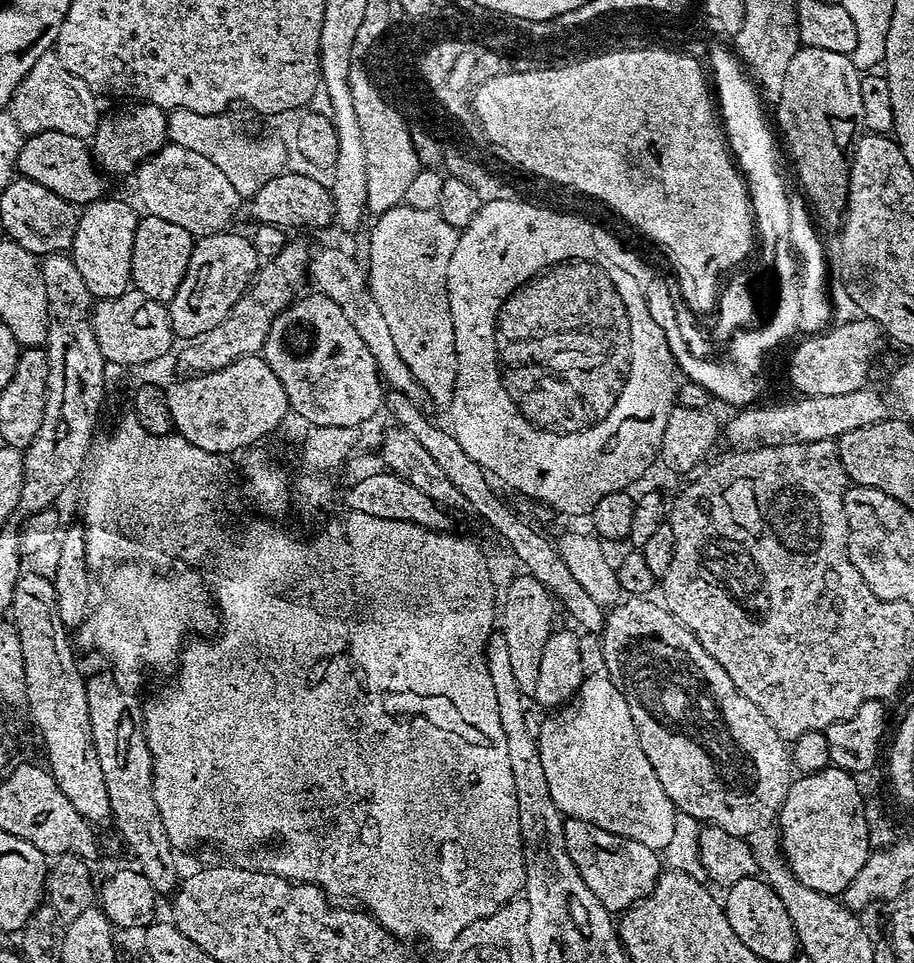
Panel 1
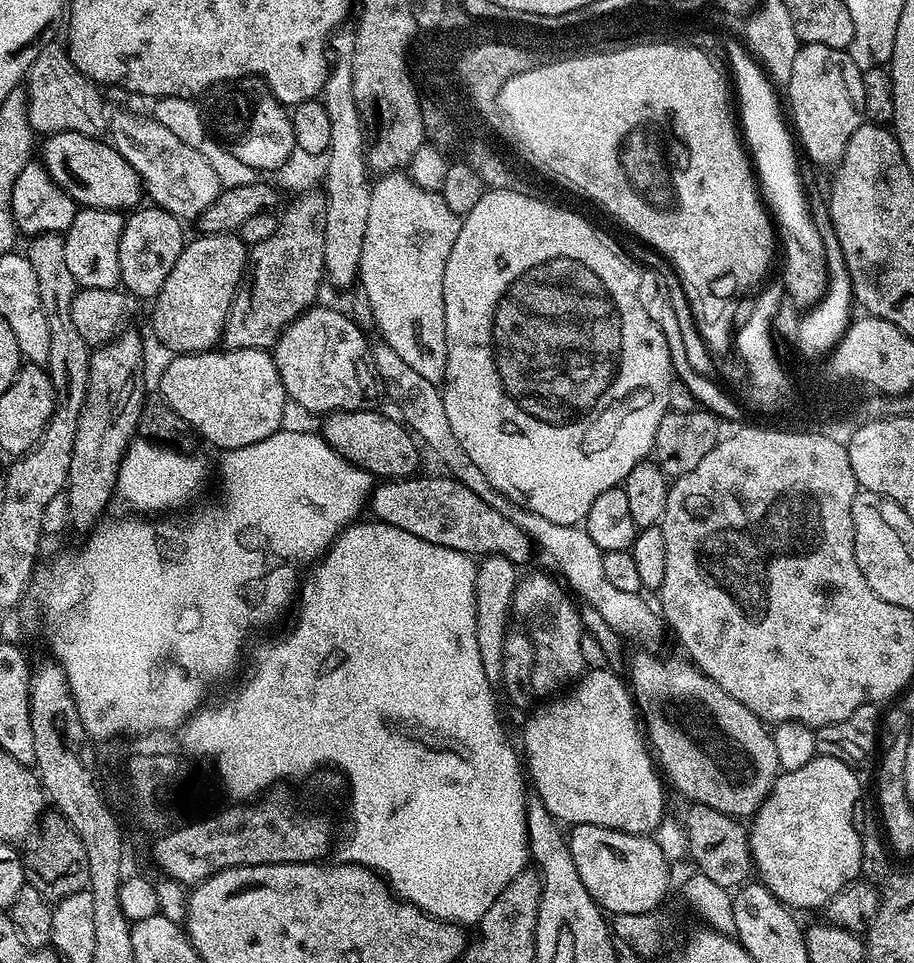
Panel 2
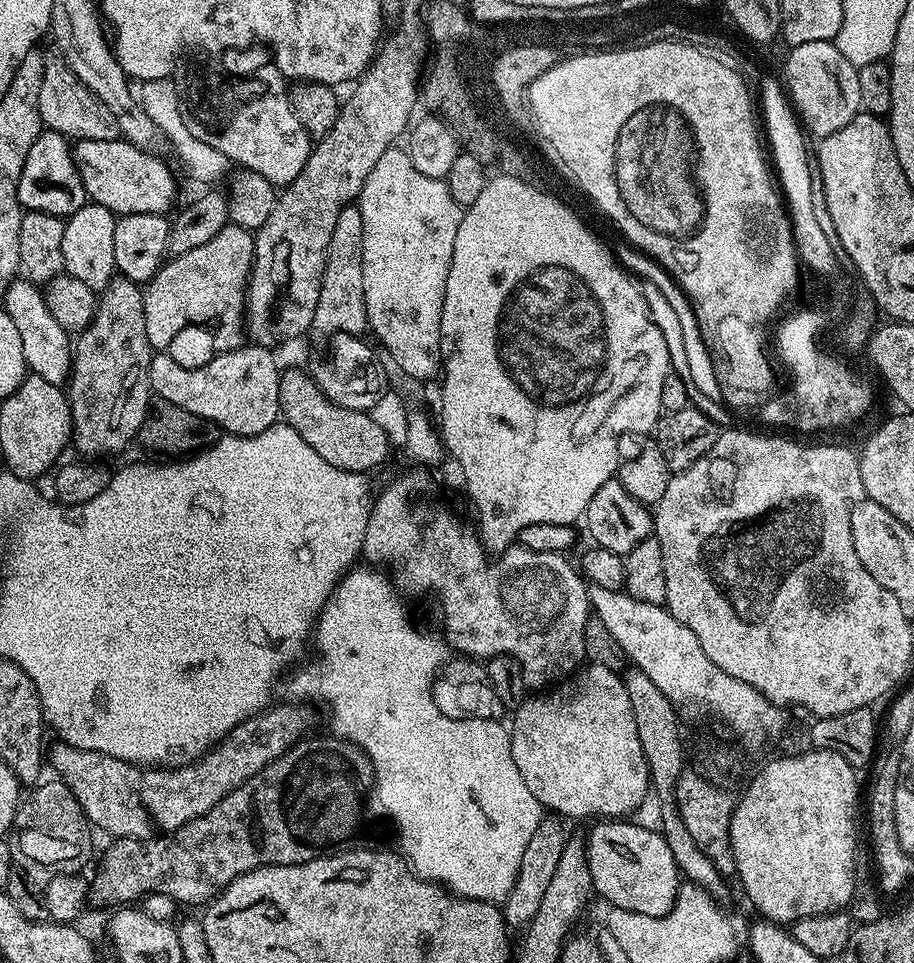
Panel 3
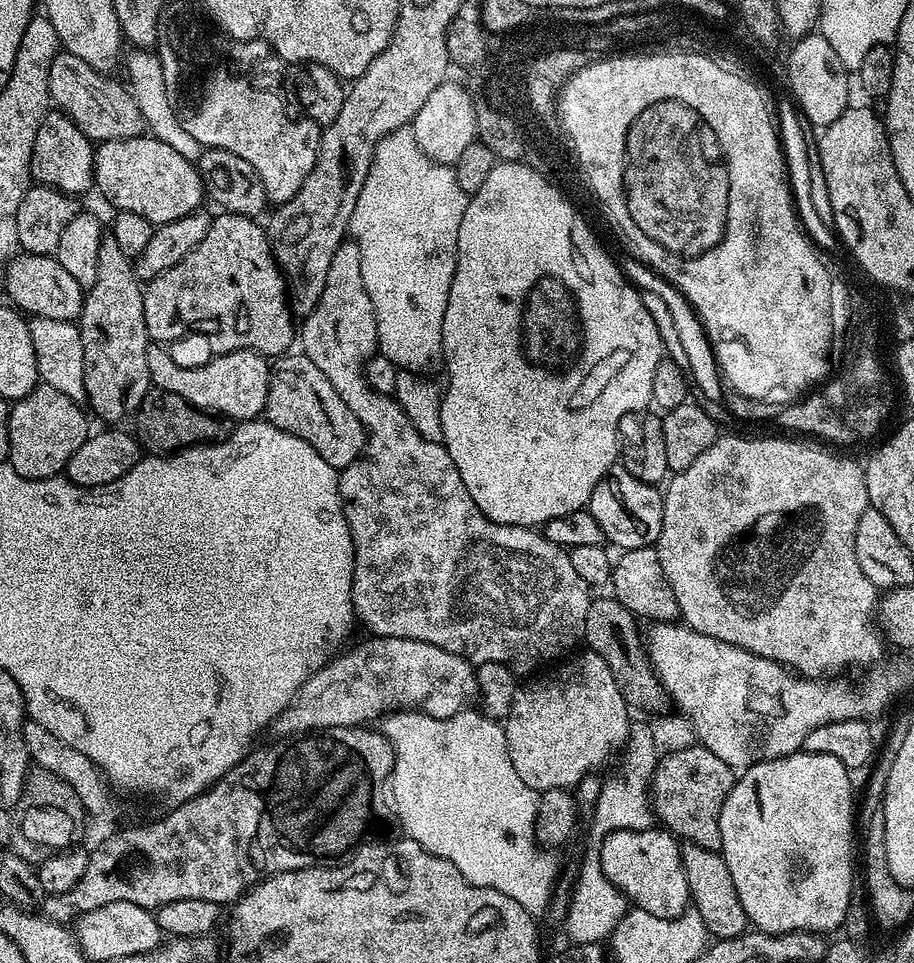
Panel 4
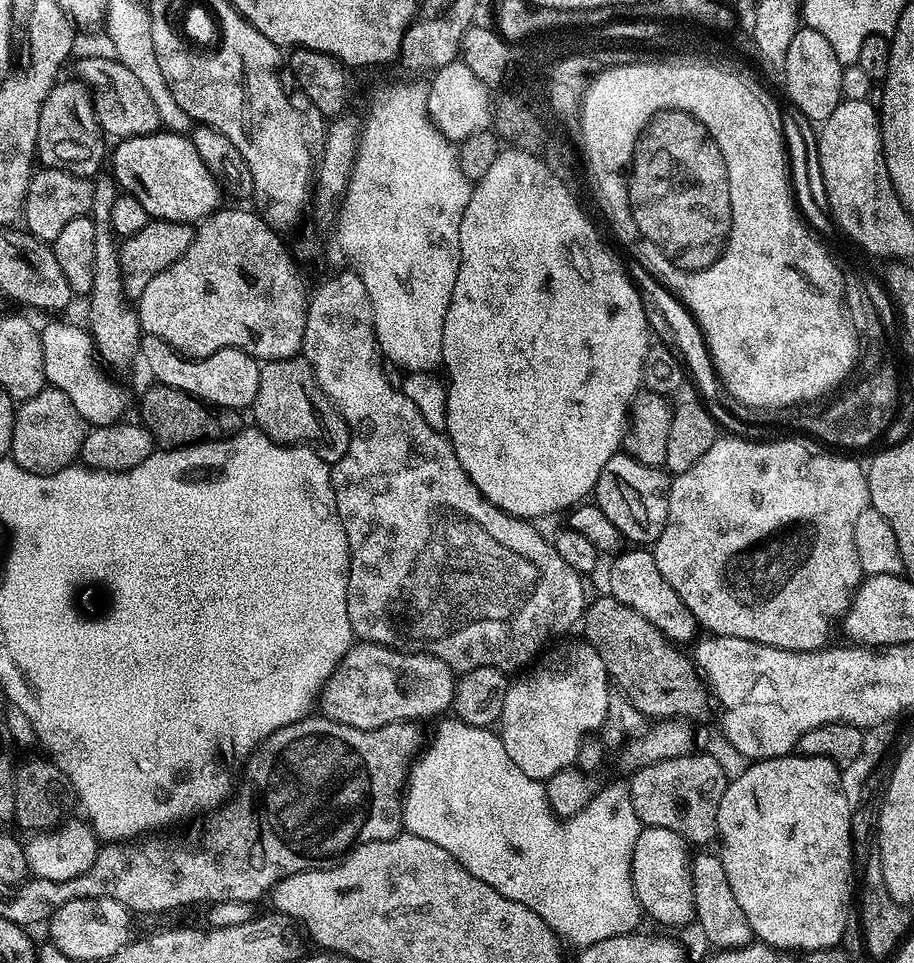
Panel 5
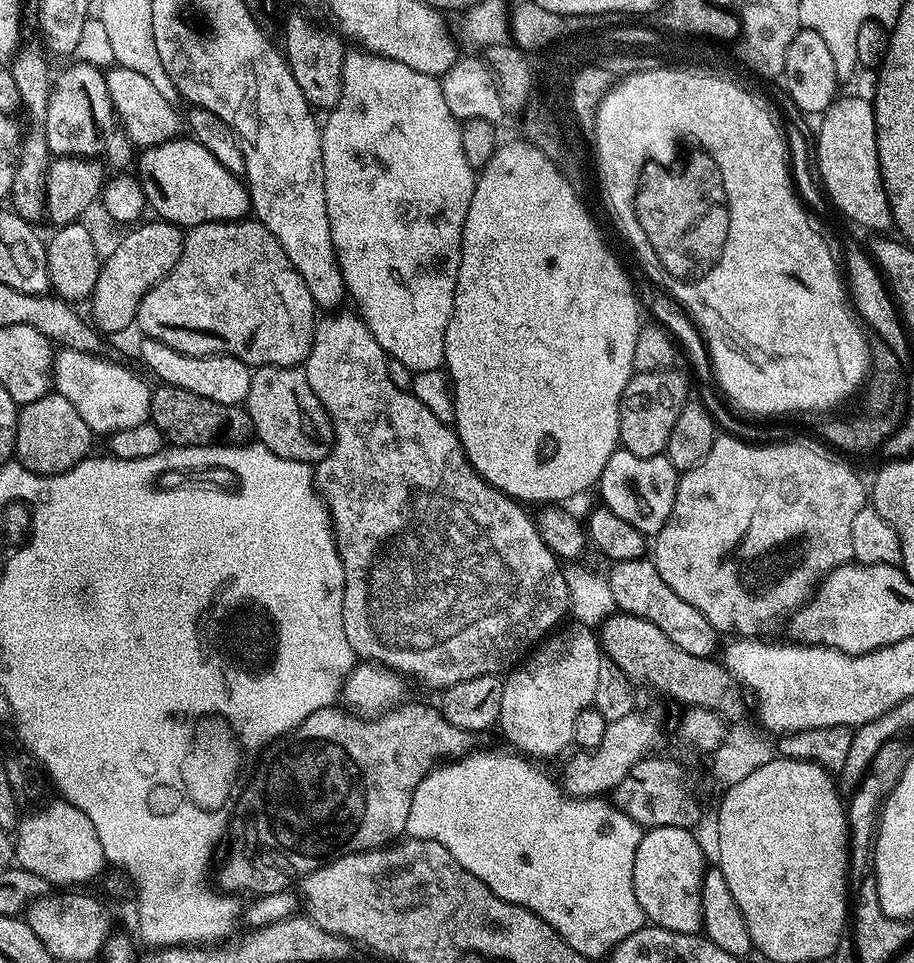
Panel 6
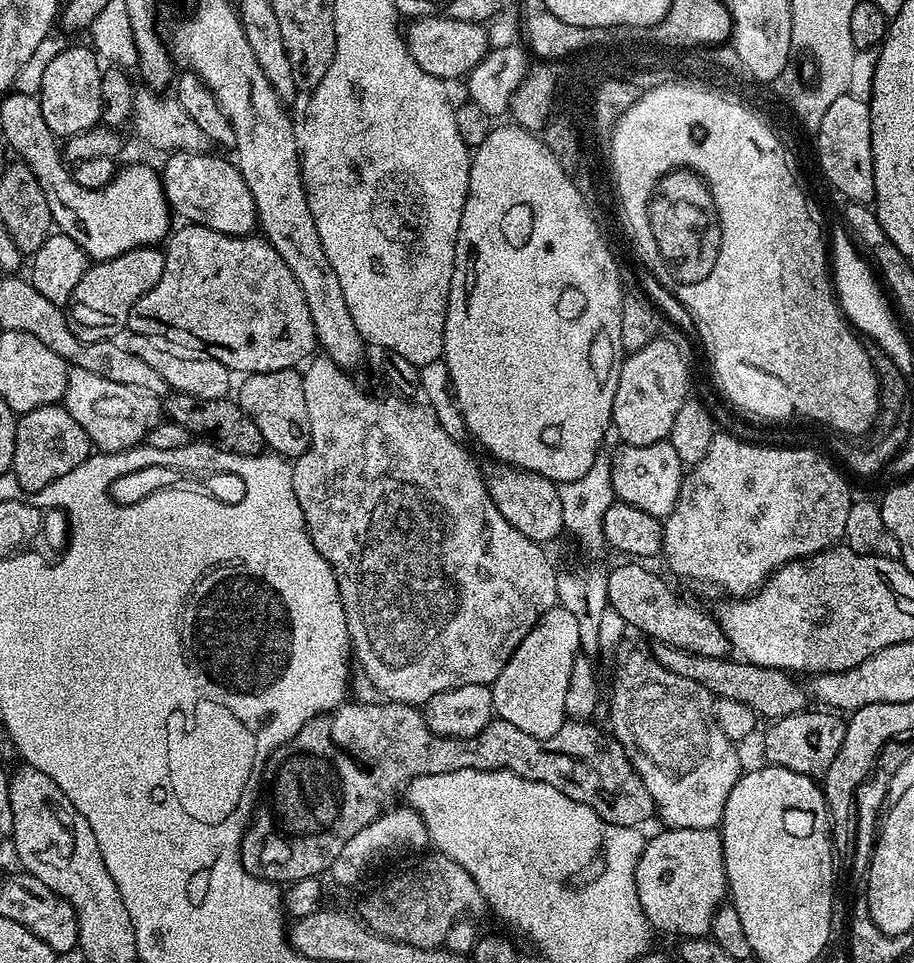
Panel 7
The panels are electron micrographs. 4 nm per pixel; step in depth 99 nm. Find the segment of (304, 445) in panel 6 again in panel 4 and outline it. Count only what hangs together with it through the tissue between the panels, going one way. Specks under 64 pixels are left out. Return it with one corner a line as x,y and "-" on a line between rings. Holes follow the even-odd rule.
292,355
277,356
271,361
263,415
278,426
278,430
294,434
318,450
318,454
322,454
332,468
343,470
350,467
366,447
362,422
358,422
354,410
338,398
338,390
330,386
330,378
326,378
326,374
322,374
322,370
318,370
308,356

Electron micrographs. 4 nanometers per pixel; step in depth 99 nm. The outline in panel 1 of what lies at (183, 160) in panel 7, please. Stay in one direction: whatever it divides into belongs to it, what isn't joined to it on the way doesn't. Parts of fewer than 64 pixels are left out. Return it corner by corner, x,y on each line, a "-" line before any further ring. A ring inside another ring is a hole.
58,130
31,133
20,147
16,172
25,180
46,186
46,190
54,190
54,194
73,206
87,206
105,195
105,173
98,167
89,145
74,134
62,134

